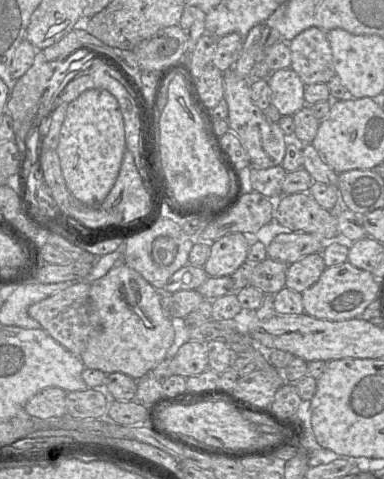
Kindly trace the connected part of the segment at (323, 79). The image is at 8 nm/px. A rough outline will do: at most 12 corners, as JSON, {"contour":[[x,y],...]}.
{"contour":[[311,27],[289,42],[290,68],[305,86],[336,76],[324,30]]}

